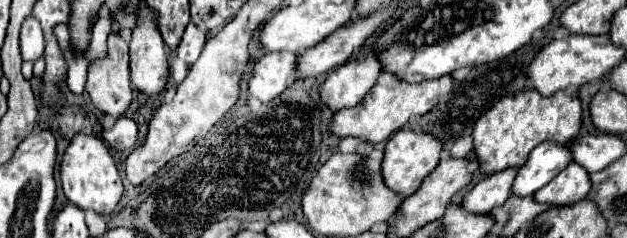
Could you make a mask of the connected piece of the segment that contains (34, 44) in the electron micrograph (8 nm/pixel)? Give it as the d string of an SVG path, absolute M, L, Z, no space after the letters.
M26 17L20 33L20 53L24 61L36 61L44 55L44 35L34 17Z

